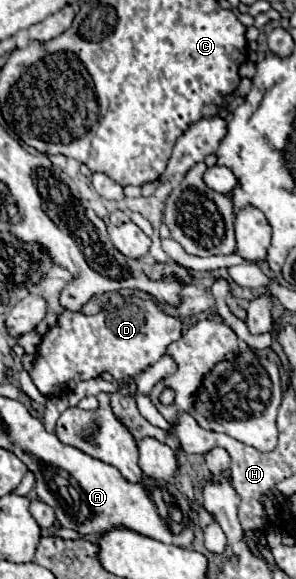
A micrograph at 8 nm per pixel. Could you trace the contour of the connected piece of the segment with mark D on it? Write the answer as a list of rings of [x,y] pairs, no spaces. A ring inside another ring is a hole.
[[[110,294],[110,302],[94,316],[86,316],[82,312],[74,314],[68,310],[62,312],[58,316],[56,326],[42,336],[42,342],[38,346],[34,366],[30,370],[30,378],[36,384],[36,388],[44,396],[52,396],[52,394],[58,396],[58,394],[68,394],[78,382],[96,378],[102,372],[110,372],[114,380],[124,382],[124,380],[138,376],[148,366],[156,364],[166,354],[166,348],[182,336],[182,324],[178,318],[162,314],[158,310],[156,302],[144,300],[144,298],[150,298],[150,296],[144,296],[144,294]]]

